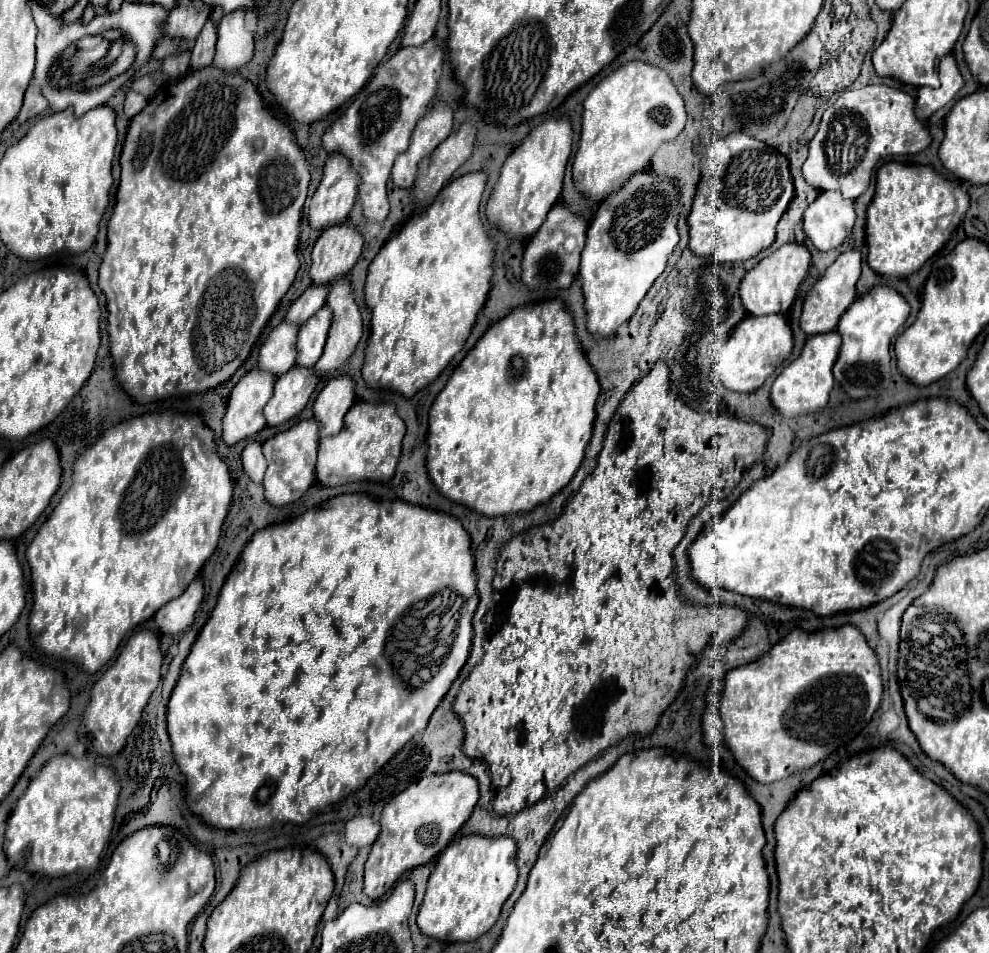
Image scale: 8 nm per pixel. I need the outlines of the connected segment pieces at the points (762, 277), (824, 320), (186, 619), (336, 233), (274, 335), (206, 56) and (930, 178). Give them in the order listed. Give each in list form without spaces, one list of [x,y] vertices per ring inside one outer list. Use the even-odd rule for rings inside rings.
[[[786,244],[774,250],[770,256],[762,258],[752,270],[746,272],[740,284],[740,298],[742,298],[746,312],[752,316],[788,312],[802,280],[808,274],[808,268],[810,268],[810,252],[802,244]]]
[[[846,250],[842,252],[820,276],[820,280],[812,286],[804,300],[802,316],[800,316],[800,328],[812,336],[812,334],[826,334],[836,330],[836,324],[840,316],[848,310],[848,306],[856,298],[856,282],[860,278],[860,252],[858,250]]]
[[[196,578],[182,596],[170,600],[166,606],[162,606],[156,614],[154,614],[154,622],[158,624],[162,634],[178,634],[184,632],[192,622],[194,622],[194,614],[202,602],[204,596],[204,588],[200,578]]]
[[[344,222],[340,226],[326,228],[312,248],[312,266],[310,266],[312,282],[316,286],[330,286],[338,278],[344,278],[354,268],[354,264],[358,262],[358,258],[362,254],[362,246],[364,246],[364,238],[356,226]]]
[[[288,322],[278,324],[260,348],[258,368],[274,376],[282,376],[284,372],[288,372],[296,360],[296,334],[296,326]]]
[[[208,20],[200,32],[200,36],[196,38],[196,44],[192,48],[192,56],[190,56],[190,66],[192,70],[200,70],[212,64],[214,60],[214,48],[216,48],[216,26]]]
[[[886,162],[886,164],[878,170],[878,176],[876,176],[876,194],[874,194],[874,198],[872,198],[872,202],[870,202],[868,210],[866,210],[868,266],[870,266],[876,274],[880,274],[880,276],[896,276],[896,278],[906,278],[906,276],[900,276],[900,274],[914,274],[914,272],[918,272],[918,270],[924,266],[924,262],[926,262],[928,258],[932,258],[934,254],[948,242],[948,238],[950,238],[950,234],[954,232],[954,228],[962,222],[962,216],[966,214],[968,206],[970,206],[968,192],[966,192],[964,188],[960,188],[958,182],[952,182],[952,180],[940,176],[932,166],[908,166],[908,164],[898,164],[898,162]]]

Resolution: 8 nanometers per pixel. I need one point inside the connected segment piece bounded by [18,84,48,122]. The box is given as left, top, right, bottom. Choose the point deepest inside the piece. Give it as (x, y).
(34, 103)

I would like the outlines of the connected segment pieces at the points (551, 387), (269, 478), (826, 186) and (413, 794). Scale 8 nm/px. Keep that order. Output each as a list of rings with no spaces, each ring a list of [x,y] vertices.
[[[546,300],[540,304],[528,304],[522,308],[514,308],[508,316],[498,320],[492,328],[484,332],[484,336],[476,342],[476,346],[464,356],[464,360],[456,366],[452,372],[448,384],[444,390],[436,396],[432,408],[430,408],[430,428],[428,428],[428,458],[426,468],[428,476],[438,488],[438,492],[458,504],[464,504],[480,514],[486,516],[508,516],[508,514],[520,514],[530,512],[538,504],[548,502],[552,496],[556,496],[576,474],[584,460],[584,450],[588,446],[588,440],[592,438],[592,424],[594,424],[594,404],[600,392],[600,384],[596,378],[594,368],[586,360],[582,346],[574,334],[574,320],[572,314],[568,314],[562,300]]]
[[[302,420],[288,428],[286,432],[276,434],[264,442],[264,456],[268,460],[268,470],[264,478],[264,498],[272,506],[286,506],[296,502],[314,482],[314,464],[318,452],[318,426],[314,420]]]
[[[864,86],[860,90],[846,90],[838,96],[838,100],[824,112],[822,122],[814,138],[810,140],[810,154],[802,166],[804,180],[816,190],[838,190],[844,198],[856,200],[870,186],[870,178],[874,166],[886,158],[896,154],[918,154],[930,144],[928,130],[914,114],[914,98],[902,90],[890,86]]]
[[[466,772],[432,774],[410,784],[384,806],[380,836],[376,838],[364,870],[364,894],[372,900],[382,898],[394,882],[416,866],[434,860],[470,818],[478,802],[478,780]]]

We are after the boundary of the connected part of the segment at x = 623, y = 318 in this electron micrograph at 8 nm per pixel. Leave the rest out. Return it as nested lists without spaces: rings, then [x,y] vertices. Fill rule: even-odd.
[[[652,170],[638,172],[620,188],[620,192],[614,192],[610,198],[606,198],[598,210],[596,216],[588,228],[588,240],[586,248],[582,252],[582,264],[580,264],[580,278],[582,278],[582,290],[584,290],[584,308],[586,308],[586,328],[590,334],[600,336],[612,336],[616,330],[632,318],[636,312],[640,300],[648,292],[648,288],[654,284],[654,280],[664,272],[668,256],[672,254],[674,246],[678,244],[678,188],[672,180],[666,176],[658,176]]]

